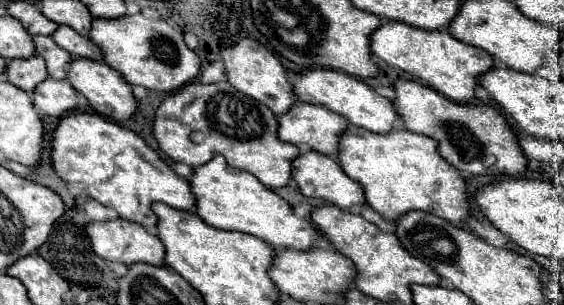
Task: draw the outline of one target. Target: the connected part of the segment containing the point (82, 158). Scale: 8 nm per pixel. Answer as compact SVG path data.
M72 111L64 115L52 131L50 151L52 167L64 183L82 185L90 199L116 209L122 219L140 223L146 229L156 227L156 215L150 209L154 201L174 209L194 207L194 195L186 179L178 177L132 129L98 113Z

